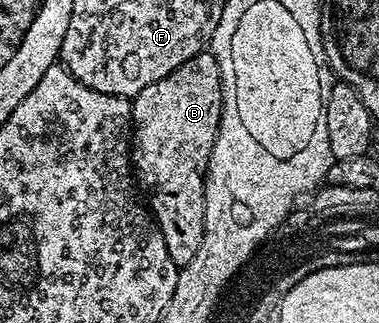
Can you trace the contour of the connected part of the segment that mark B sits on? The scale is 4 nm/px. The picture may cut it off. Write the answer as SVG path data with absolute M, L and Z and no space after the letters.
M212 50L201 51L195 57L188 59L183 65L179 65L167 77L147 85L132 100L133 121L131 124L131 139L135 144L135 175L143 186L149 190L149 199L147 198L147 207L154 219L157 220L157 228L163 233L163 241L167 245L167 253L171 253L171 261L175 261L178 269L185 267L199 251L203 245L203 233L205 232L205 176L209 169L209 158L211 157L212 147L217 140L217 134L221 128L221 112L225 106L225 90L221 84L221 70L219 61L213 56Z

